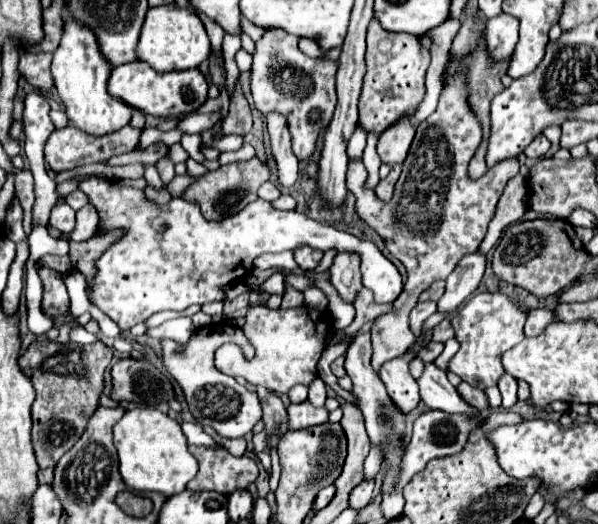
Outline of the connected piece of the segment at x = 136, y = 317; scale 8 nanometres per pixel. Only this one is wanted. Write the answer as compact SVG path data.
M106 177L102 179L88 179L80 185L80 189L88 195L90 203L96 207L100 215L100 229L104 233L122 229L124 235L114 241L98 259L96 259L96 273L92 279L86 279L86 293L92 305L96 305L104 315L118 323L122 331L128 331L136 323L145 322L150 315L172 309L184 311L190 305L204 305L210 301L224 301L226 293L224 287L244 279L254 269L254 259L264 253L282 253L294 251L300 245L310 245L320 251L336 247L336 251L356 251L362 257L362 283L374 293L376 303L392 303L402 291L402 275L398 269L380 253L380 249L372 241L362 241L352 233L340 231L332 225L324 225L314 221L298 211L280 211L274 209L268 201L254 201L246 205L240 213L226 217L222 221L206 221L200 213L198 203L190 203L182 197L172 199L166 205L158 205L156 201L148 199L142 189L130 185L118 185Z

